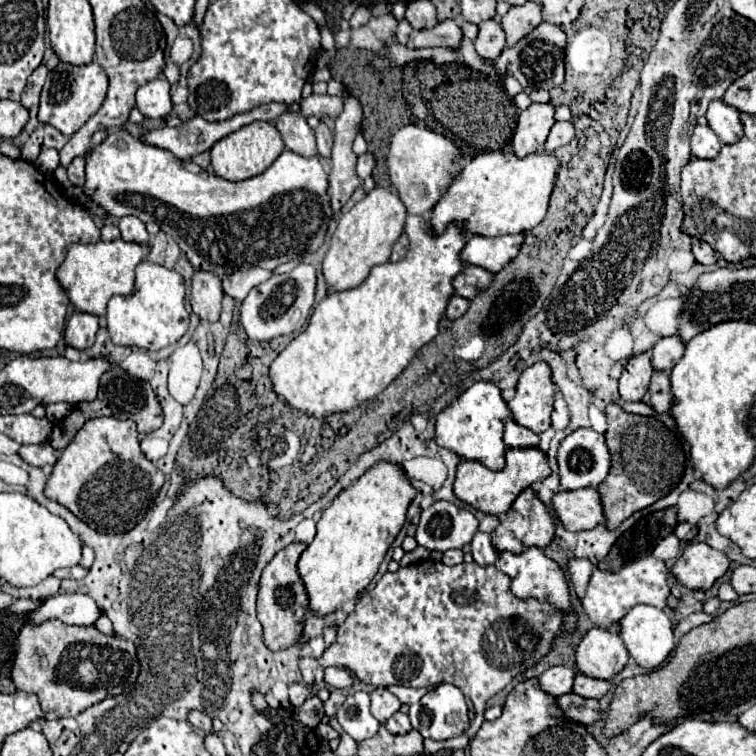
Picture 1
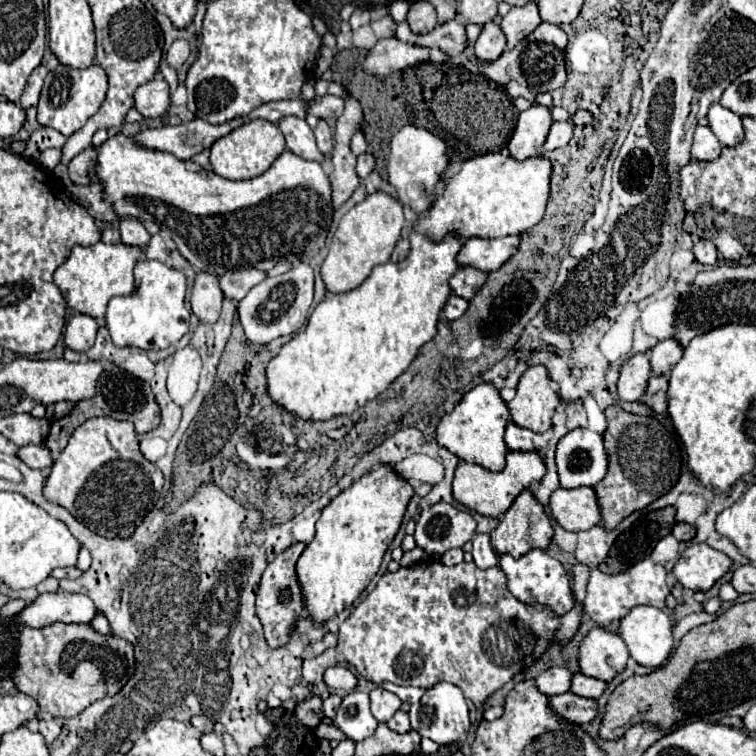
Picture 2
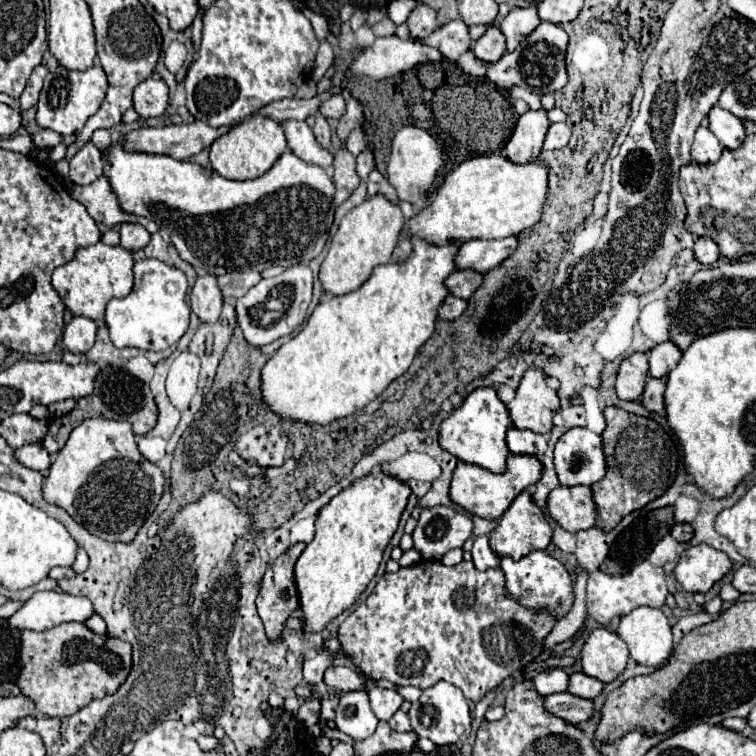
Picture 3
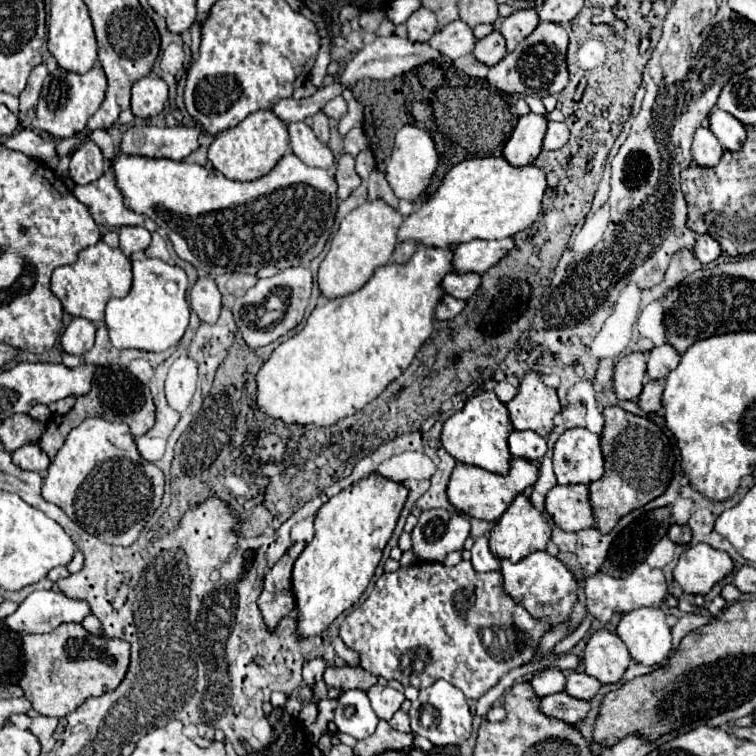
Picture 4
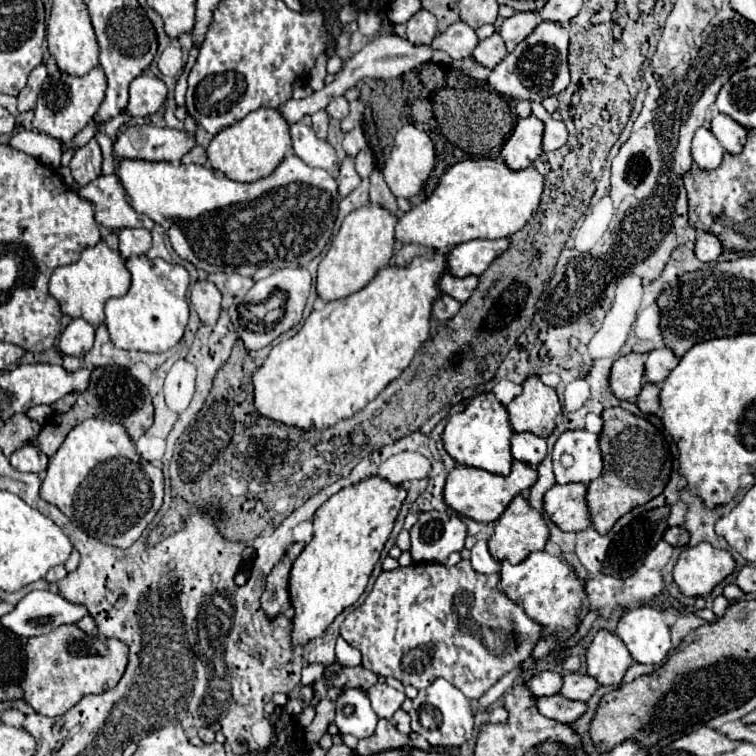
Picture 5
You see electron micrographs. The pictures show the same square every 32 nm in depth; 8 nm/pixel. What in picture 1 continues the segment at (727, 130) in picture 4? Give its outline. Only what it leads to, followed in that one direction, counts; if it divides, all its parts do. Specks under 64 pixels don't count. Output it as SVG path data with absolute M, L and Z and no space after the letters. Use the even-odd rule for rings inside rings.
M720 100L710 102L706 118L708 126L714 130L714 134L720 138L722 144L734 144L744 134L740 124L740 114L732 106L722 104Z

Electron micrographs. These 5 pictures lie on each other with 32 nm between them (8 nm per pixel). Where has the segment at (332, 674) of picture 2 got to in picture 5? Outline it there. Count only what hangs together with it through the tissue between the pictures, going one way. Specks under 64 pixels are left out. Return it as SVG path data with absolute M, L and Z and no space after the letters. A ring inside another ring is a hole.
M354 666L354 668L342 668L342 672L338 676L326 676L336 688L344 690L344 688L362 688L368 690L372 684L378 682L378 676L370 670L366 670L364 666Z

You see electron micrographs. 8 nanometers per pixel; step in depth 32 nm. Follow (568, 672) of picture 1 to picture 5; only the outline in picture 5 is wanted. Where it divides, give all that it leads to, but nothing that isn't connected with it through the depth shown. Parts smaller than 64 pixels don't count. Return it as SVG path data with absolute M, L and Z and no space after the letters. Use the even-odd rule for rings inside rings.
M544 670L536 676L532 676L530 680L526 680L526 686L530 688L530 692L540 698L540 696L552 696L558 694L560 686L562 686L562 674L552 672L552 670Z

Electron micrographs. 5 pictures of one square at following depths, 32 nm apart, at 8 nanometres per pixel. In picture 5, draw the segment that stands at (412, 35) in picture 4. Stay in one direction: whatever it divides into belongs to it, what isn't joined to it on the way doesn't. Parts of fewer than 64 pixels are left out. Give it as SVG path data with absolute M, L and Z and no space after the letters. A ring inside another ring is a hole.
M420 10L408 20L406 38L410 44L430 46L434 36L436 36L436 18L428 10Z

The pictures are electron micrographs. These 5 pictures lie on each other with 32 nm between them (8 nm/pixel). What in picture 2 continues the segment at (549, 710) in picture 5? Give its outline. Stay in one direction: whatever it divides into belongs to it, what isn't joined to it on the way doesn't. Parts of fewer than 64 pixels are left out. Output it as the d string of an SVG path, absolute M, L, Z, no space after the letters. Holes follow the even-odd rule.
M572 692L548 696L548 706L572 724L588 724L596 716L596 702Z

